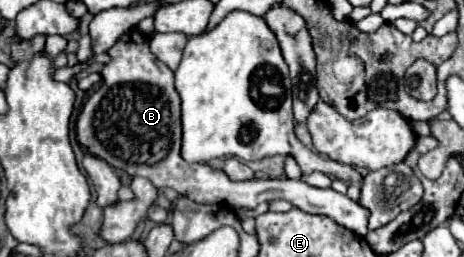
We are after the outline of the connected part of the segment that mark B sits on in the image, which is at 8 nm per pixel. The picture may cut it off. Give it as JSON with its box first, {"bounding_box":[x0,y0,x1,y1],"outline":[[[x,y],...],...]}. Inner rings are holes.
{"bounding_box":[76,29,368,237],"outline":[[[136,29],[122,35],[108,55],[110,61],[100,71],[102,85],[86,99],[76,121],[78,141],[90,153],[116,169],[124,169],[130,177],[146,177],[156,189],[174,189],[198,203],[226,203],[230,211],[242,211],[254,209],[268,199],[286,199],[306,213],[334,219],[360,237],[368,233],[368,209],[334,189],[318,189],[292,179],[252,179],[236,183],[224,171],[212,169],[206,163],[186,163],[180,155],[182,125],[174,71],[150,53],[148,37]]]}

